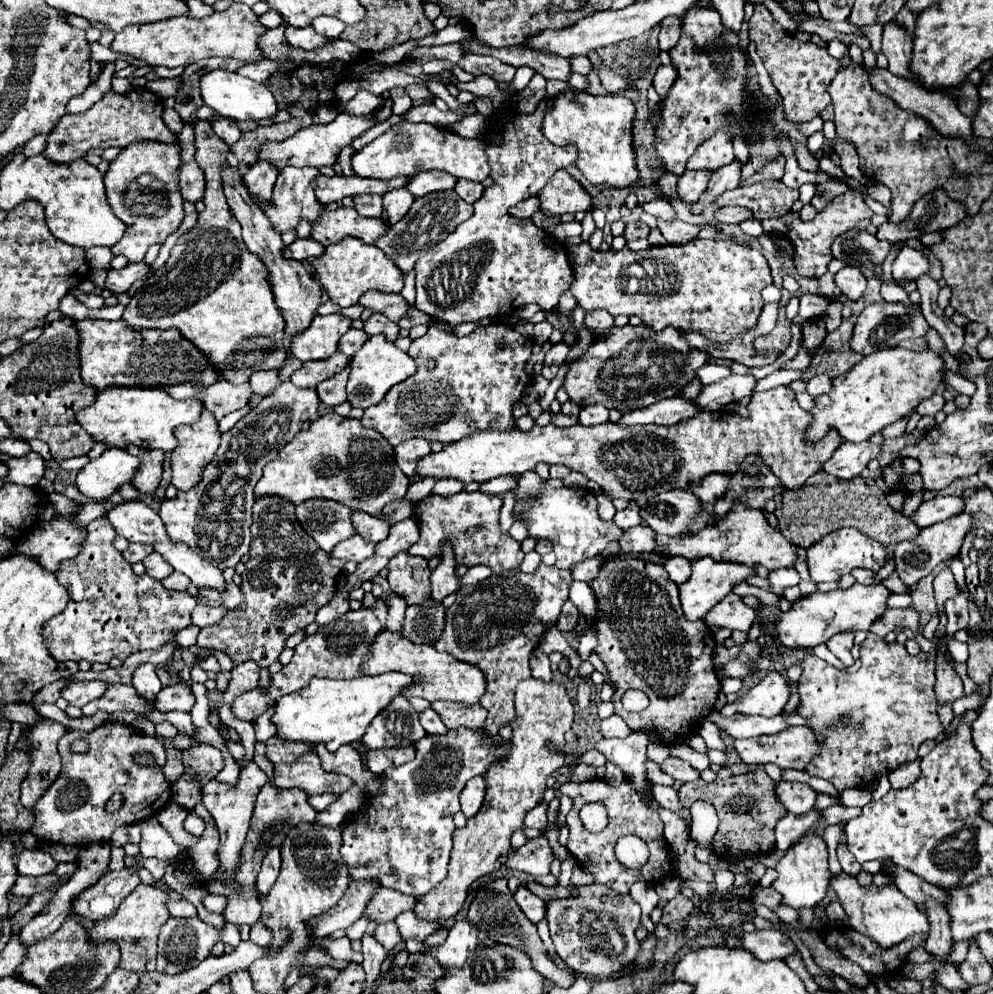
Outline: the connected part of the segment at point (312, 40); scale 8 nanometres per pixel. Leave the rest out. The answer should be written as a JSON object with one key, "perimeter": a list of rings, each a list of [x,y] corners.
{"perimeter":[[[311,25],[305,27],[305,29],[289,27],[289,29],[285,31],[285,35],[287,35],[287,43],[289,43],[289,45],[299,47],[299,49],[311,49],[311,51],[321,49],[321,47],[337,41],[337,39],[325,39],[323,35],[317,35]]]}

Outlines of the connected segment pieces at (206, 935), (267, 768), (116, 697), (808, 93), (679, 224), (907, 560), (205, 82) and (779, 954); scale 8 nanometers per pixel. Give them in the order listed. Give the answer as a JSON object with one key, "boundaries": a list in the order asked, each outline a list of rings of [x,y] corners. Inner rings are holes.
{"boundaries":[[[[189,917],[189,919],[169,919],[159,933],[159,953],[157,953],[157,963],[165,963],[165,971],[173,971],[179,973],[179,965],[171,959],[185,959],[185,961],[201,961],[205,957],[211,955],[211,949],[215,943],[219,943],[221,939],[227,939],[227,945],[237,947],[237,943],[241,942],[241,933],[239,927],[233,923],[225,923],[223,929],[215,929],[213,925],[201,921],[199,917]],[[169,963],[169,965],[167,965]]],[[[258,753],[254,754],[253,761],[265,772],[269,781],[273,783],[274,781],[274,766],[265,755],[260,755]]],[[[111,685],[103,697],[95,699],[93,703],[87,703],[83,707],[83,715],[93,715],[97,711],[107,711],[107,713],[115,713],[115,711],[137,711],[137,715],[141,711],[145,711],[145,707],[149,707],[149,703],[145,703],[145,699],[141,699],[141,695],[137,695],[137,691],[129,685]]],[[[755,3],[755,13],[747,21],[747,25],[749,25],[749,39],[751,43],[755,43],[757,53],[775,89],[783,97],[785,121],[799,123],[799,121],[815,119],[831,103],[827,87],[841,69],[841,63],[827,53],[827,47],[819,47],[813,41],[799,41],[797,37],[787,33],[773,19],[771,11],[763,3]]],[[[675,219],[675,221],[671,221],[671,223],[659,221],[659,231],[661,231],[663,237],[667,239],[667,243],[681,245],[681,243],[685,243],[687,239],[695,239],[697,233],[699,233],[699,227],[695,227],[695,225],[685,225],[685,221]]],[[[961,513],[961,515],[955,515],[951,519],[945,519],[941,523],[935,523],[931,527],[925,527],[921,531],[921,535],[913,541],[905,541],[905,543],[899,543],[895,547],[895,569],[901,577],[901,581],[905,585],[913,585],[917,583],[921,577],[929,575],[939,563],[945,563],[949,559],[955,559],[959,557],[959,551],[963,547],[963,541],[965,541],[965,535],[975,529],[975,521],[973,521],[973,515],[971,513]]],[[[211,71],[205,73],[201,79],[201,95],[205,105],[215,109],[223,117],[233,117],[233,119],[251,119],[251,121],[265,121],[273,119],[279,111],[277,101],[273,93],[265,87],[265,83],[253,81],[249,77],[243,77],[235,71]]],[[[763,929],[743,935],[743,947],[751,951],[761,961],[771,959],[785,959],[793,953],[797,953],[795,943],[777,929]]]]}

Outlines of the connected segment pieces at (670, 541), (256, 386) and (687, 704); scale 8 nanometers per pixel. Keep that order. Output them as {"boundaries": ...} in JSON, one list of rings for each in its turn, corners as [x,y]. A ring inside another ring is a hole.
{"boundaries":[[[[733,507],[725,517],[721,517],[715,525],[703,527],[695,535],[685,535],[685,537],[665,537],[657,535],[659,547],[655,553],[663,555],[683,555],[689,561],[695,561],[699,557],[713,557],[717,561],[737,561],[745,565],[763,565],[769,571],[775,571],[777,567],[795,567],[797,563],[797,545],[791,545],[779,531],[775,531],[765,515],[757,509],[745,509],[745,507]]],[[[253,371],[249,385],[257,395],[269,395],[277,387],[277,371]]],[[[621,553],[619,557],[613,557],[607,563],[603,563],[599,577],[593,579],[589,587],[595,591],[599,601],[599,617],[595,621],[597,627],[595,653],[605,663],[609,679],[617,685],[611,699],[611,703],[615,705],[615,713],[623,717],[623,721],[629,725],[631,731],[643,731],[645,727],[649,727],[657,735],[657,739],[665,745],[685,743],[689,735],[699,727],[699,723],[707,719],[709,711],[713,711],[721,691],[721,681],[713,667],[713,653],[717,647],[713,633],[709,631],[709,627],[705,627],[703,619],[693,623],[685,619],[679,603],[677,585],[669,579],[667,571],[659,563],[643,561]],[[627,689],[639,689],[647,693],[651,705],[641,713],[623,711],[621,695]]]]}

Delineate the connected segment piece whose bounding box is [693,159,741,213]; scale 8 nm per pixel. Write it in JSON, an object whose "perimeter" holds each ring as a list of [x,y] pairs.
{"perimeter":[[[735,159],[733,163],[729,163],[727,167],[721,167],[717,169],[713,175],[711,175],[711,181],[709,181],[709,187],[707,191],[701,195],[697,207],[693,213],[699,213],[703,207],[707,207],[709,203],[715,201],[717,195],[721,195],[723,191],[729,191],[729,189],[735,189],[739,185],[739,177],[741,177],[741,161]]]}

